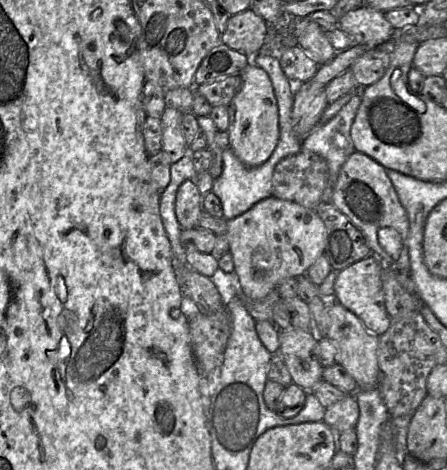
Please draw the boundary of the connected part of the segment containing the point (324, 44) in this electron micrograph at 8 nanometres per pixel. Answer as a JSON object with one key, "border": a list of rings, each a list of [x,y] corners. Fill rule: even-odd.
{"border":[[[308,17],[302,18],[295,27],[297,45],[309,54],[319,65],[328,63],[337,51],[329,42],[325,31]]]}

